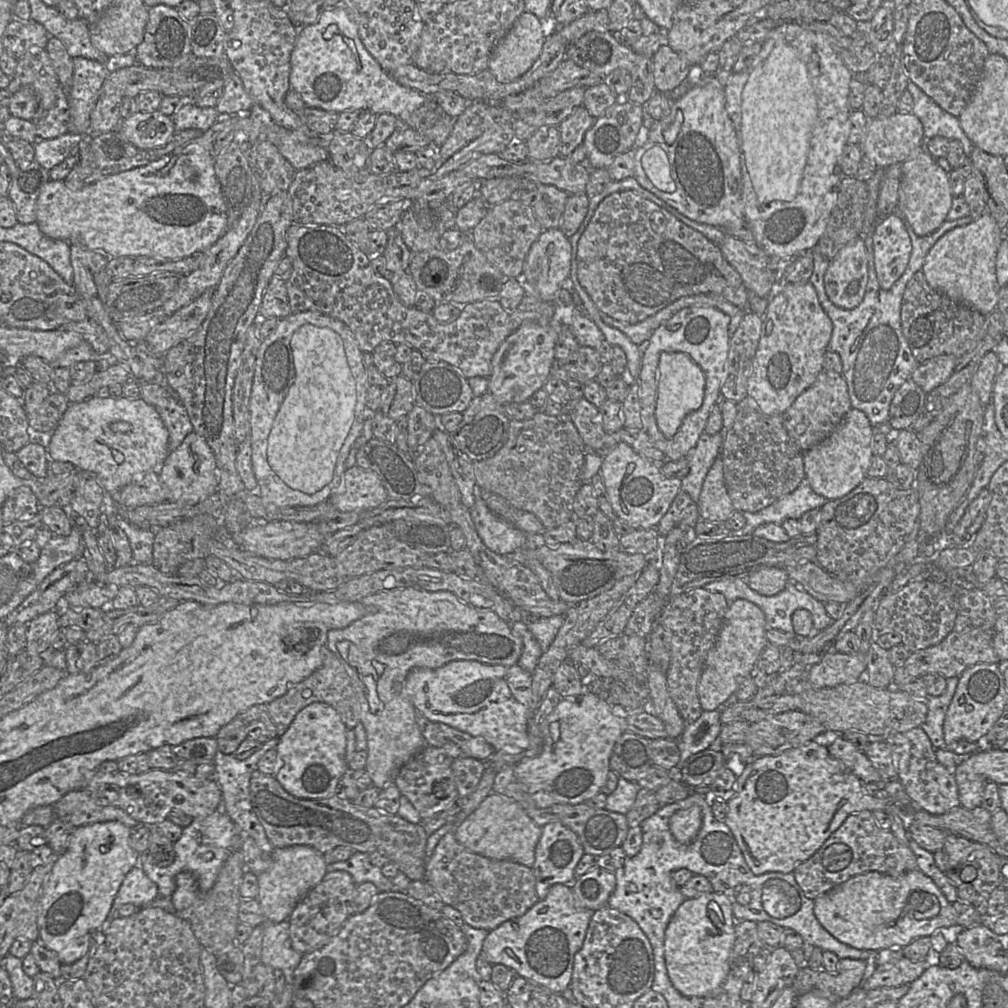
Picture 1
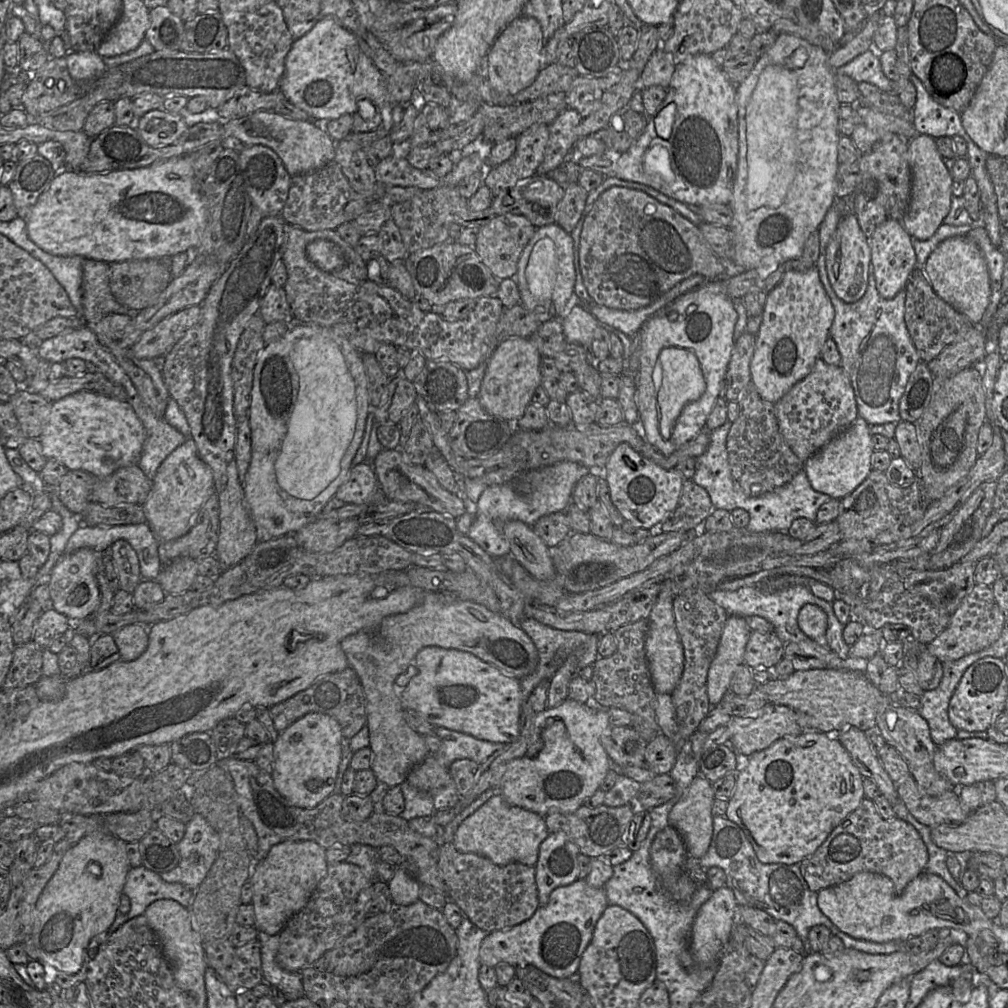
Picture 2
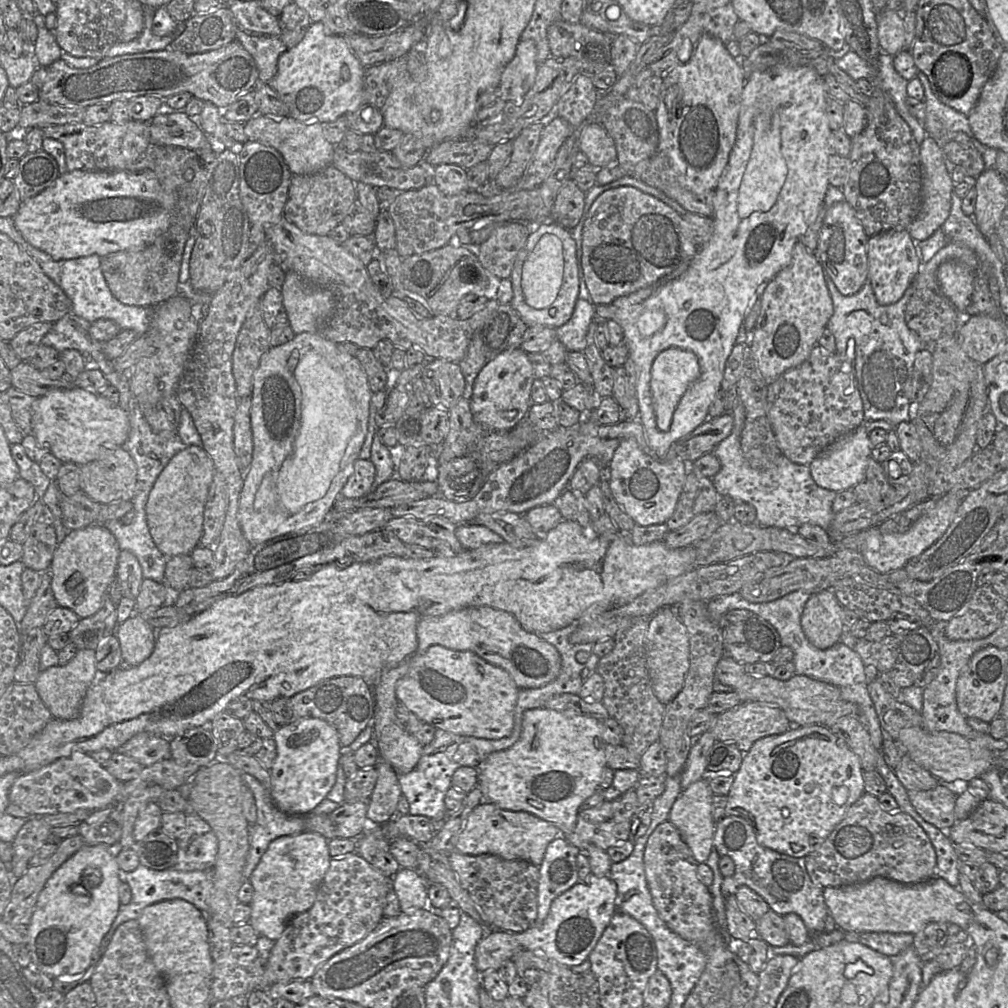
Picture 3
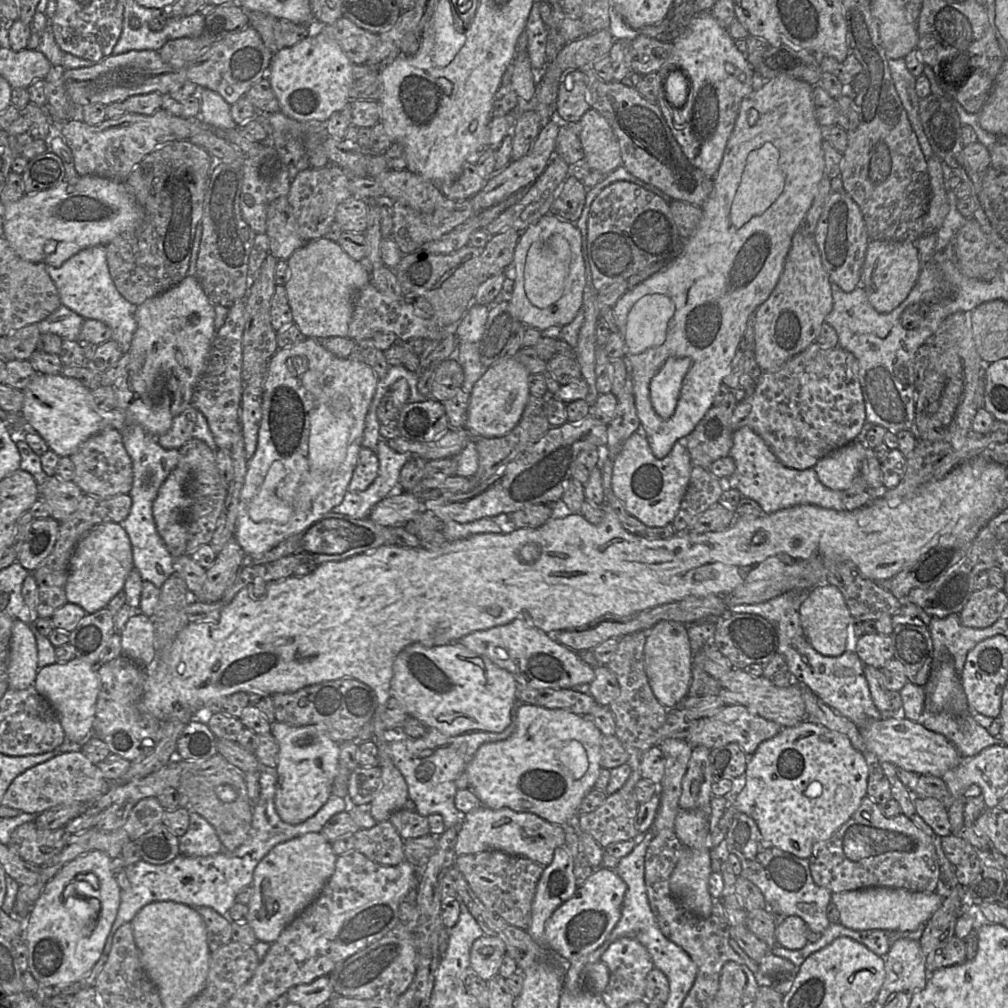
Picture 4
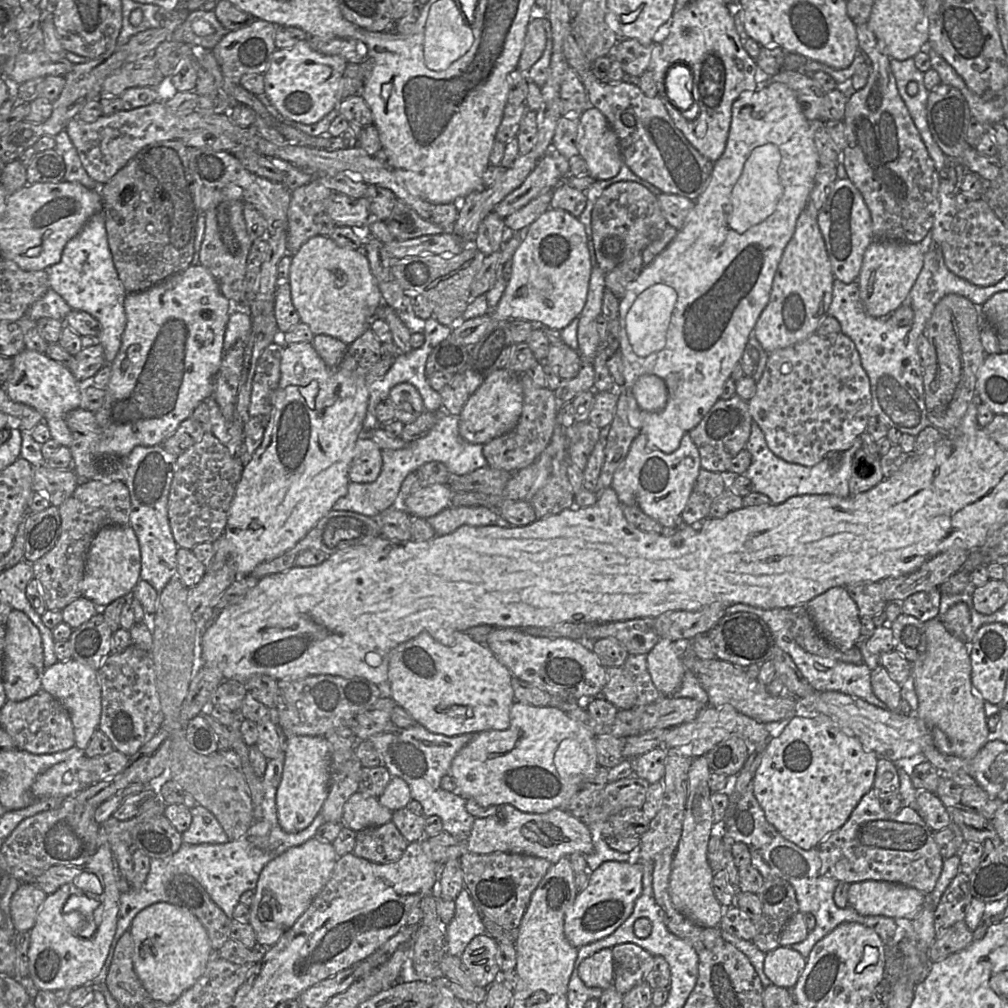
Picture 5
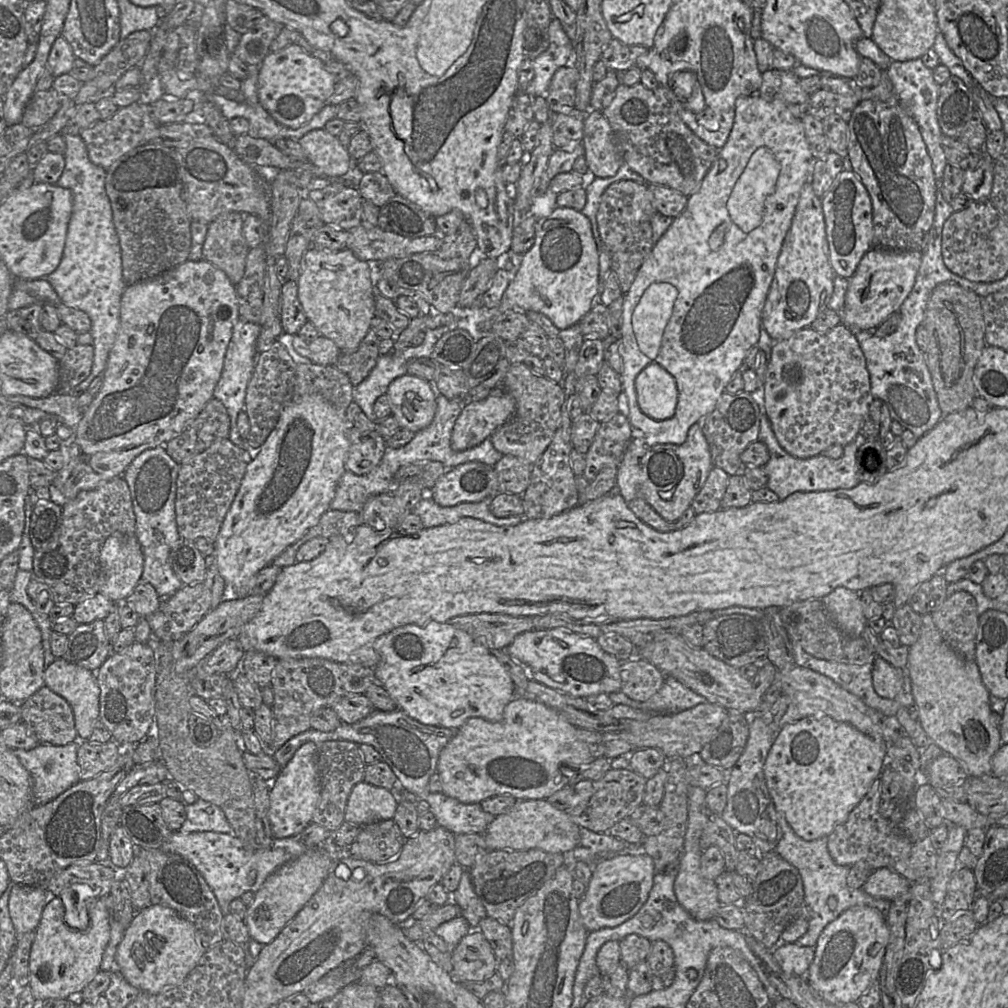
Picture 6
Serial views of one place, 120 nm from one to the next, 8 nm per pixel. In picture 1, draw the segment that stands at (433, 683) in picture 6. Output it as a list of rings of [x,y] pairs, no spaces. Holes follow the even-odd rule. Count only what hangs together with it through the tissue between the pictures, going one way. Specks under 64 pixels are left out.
[[[454,660],[439,668],[416,668],[413,669],[406,679],[406,692],[409,695],[418,714],[424,715],[427,719],[435,723],[444,723],[460,731],[466,732],[474,737],[481,737],[493,746],[495,751],[502,750],[505,746],[517,746],[522,750],[527,750],[530,746],[528,737],[528,721],[531,718],[531,702],[533,701],[532,693],[533,673],[522,669],[519,664],[512,666],[492,665],[481,663],[476,660]]]

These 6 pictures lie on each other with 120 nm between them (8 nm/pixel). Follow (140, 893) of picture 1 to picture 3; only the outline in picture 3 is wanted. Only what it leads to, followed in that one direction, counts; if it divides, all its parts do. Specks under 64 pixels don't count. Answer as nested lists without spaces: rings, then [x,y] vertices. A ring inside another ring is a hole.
[[[140,864],[134,871],[123,873],[123,880],[129,884],[132,898],[129,904],[120,905],[118,915],[109,930],[109,938],[113,937],[122,923],[138,919],[146,906],[163,900],[184,899],[195,905],[205,915],[207,914],[208,898],[213,888],[212,870],[180,871],[173,867],[166,870],[155,870]]]

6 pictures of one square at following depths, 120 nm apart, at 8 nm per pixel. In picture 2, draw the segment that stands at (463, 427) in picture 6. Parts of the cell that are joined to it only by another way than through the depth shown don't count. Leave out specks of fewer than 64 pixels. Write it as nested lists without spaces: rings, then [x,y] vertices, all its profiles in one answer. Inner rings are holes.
[[[510,337],[499,343],[488,361],[477,397],[483,409],[506,421],[517,421],[522,417],[532,402],[535,389],[542,385],[541,357],[533,339]]]

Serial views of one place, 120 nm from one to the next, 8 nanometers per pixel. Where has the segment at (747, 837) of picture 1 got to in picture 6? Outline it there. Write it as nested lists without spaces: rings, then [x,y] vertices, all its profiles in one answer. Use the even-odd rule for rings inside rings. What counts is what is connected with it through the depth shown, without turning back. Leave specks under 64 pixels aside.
[[[826,715],[810,716],[786,724],[774,741],[764,765],[767,788],[775,808],[801,839],[815,841],[828,837],[847,820],[872,782],[880,776],[887,749],[888,743],[884,738],[874,738],[849,723],[836,721]]]

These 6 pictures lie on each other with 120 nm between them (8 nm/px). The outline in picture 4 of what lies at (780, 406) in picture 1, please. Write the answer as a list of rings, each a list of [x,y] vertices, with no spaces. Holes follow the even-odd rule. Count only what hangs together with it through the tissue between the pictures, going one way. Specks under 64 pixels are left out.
[[[798,230],[792,238],[792,245],[777,285],[755,312],[753,352],[761,370],[778,370],[787,360],[815,342],[832,308],[831,281],[823,267],[814,236],[803,235]]]

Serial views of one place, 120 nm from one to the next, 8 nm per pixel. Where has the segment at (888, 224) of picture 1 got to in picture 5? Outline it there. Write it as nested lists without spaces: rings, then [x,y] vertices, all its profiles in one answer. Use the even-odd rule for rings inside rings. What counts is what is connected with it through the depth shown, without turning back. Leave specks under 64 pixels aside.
[[[872,241],[867,247],[857,279],[860,298],[868,315],[891,316],[910,293],[924,264],[920,243]]]

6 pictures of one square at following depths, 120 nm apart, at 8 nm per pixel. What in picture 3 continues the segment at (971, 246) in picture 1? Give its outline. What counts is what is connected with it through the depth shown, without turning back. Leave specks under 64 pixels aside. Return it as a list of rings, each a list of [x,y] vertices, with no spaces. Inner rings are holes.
[[[946,261],[938,267],[936,277],[941,293],[959,313],[965,312],[974,292],[974,270],[955,261]]]

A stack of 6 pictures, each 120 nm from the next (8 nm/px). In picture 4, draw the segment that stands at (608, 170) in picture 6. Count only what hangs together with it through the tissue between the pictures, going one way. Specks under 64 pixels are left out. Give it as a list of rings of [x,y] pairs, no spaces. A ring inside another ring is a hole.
[[[589,108],[577,123],[567,123],[572,126],[579,137],[585,158],[591,170],[597,170],[608,175],[622,165],[620,146],[608,121],[595,109]]]

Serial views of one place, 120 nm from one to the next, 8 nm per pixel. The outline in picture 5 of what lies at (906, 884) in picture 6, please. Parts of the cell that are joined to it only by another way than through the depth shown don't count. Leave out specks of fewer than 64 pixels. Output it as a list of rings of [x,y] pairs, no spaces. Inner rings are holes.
[[[865,880],[850,884],[848,905],[861,915],[912,920],[924,906],[925,895],[903,884]]]

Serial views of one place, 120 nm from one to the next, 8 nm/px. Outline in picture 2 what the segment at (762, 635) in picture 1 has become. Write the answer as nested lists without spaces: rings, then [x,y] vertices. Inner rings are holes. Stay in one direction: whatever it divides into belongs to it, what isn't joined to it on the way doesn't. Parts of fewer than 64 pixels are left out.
[[[729,616],[716,654],[707,675],[707,695],[711,706],[717,706],[730,689],[735,669],[743,664],[746,644],[751,634],[745,617]]]

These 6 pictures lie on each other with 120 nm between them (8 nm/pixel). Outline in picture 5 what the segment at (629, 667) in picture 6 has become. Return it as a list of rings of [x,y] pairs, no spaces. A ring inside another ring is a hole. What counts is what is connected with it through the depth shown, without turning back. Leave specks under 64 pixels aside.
[[[606,667],[607,682],[601,696],[618,709],[635,705],[637,693],[631,674],[623,667]]]

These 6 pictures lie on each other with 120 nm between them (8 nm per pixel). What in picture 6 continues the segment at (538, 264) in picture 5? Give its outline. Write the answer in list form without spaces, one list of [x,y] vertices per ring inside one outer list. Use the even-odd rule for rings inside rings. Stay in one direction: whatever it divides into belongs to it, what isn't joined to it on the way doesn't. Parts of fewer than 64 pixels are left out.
[[[558,206],[550,216],[537,219],[535,242],[519,259],[501,303],[493,310],[499,312],[495,316],[500,316],[508,310],[536,311],[547,316],[561,331],[580,322],[598,301],[600,291],[599,252],[591,222],[582,212]]]

